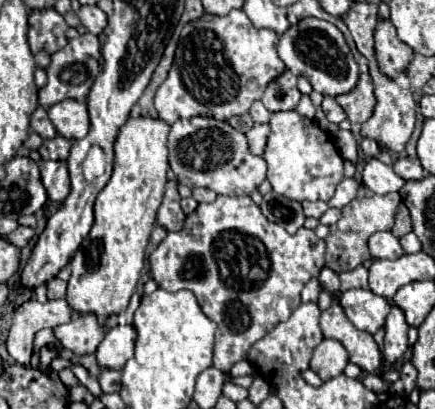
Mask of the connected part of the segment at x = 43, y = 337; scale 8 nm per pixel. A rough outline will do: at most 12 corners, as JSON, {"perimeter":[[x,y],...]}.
{"perimeter":[[43,329],[35,335],[35,351],[53,343],[61,347],[53,329]]}

